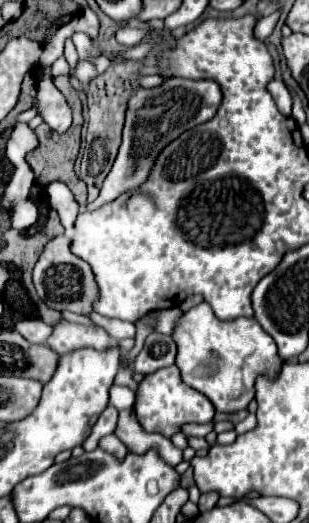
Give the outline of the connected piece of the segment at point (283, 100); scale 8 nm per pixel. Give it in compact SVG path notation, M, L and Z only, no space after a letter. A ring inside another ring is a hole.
M272 80L268 86L268 92L272 94L278 110L284 114L284 116L290 116L292 114L292 96L288 92L288 88L284 86L282 80Z

